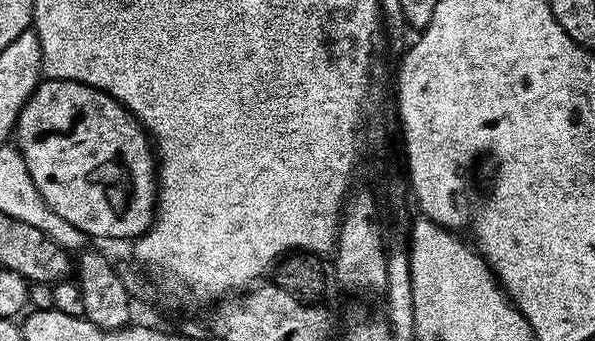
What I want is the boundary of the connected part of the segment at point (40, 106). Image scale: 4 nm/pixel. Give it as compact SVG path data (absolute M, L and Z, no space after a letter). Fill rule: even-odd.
M42 79L19 113L16 146L48 207L79 228L87 238L137 239L153 223L158 200L158 175L151 138L140 122L104 91L75 81Z

